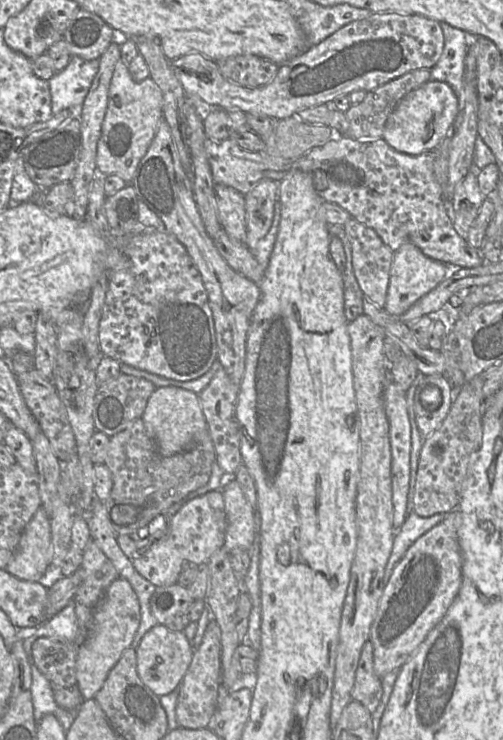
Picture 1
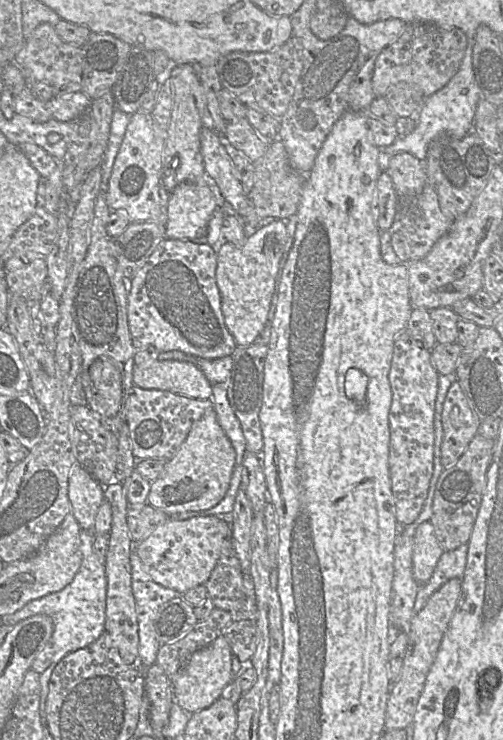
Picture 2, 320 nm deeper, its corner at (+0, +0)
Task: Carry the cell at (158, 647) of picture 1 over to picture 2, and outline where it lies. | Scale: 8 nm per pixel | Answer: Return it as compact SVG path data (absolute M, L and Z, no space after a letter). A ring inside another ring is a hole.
M223 636L216 638L208 646L196 651L185 667L170 678L175 701L184 711L194 713L211 706L222 697L225 687L233 679L232 672L233 653Z

